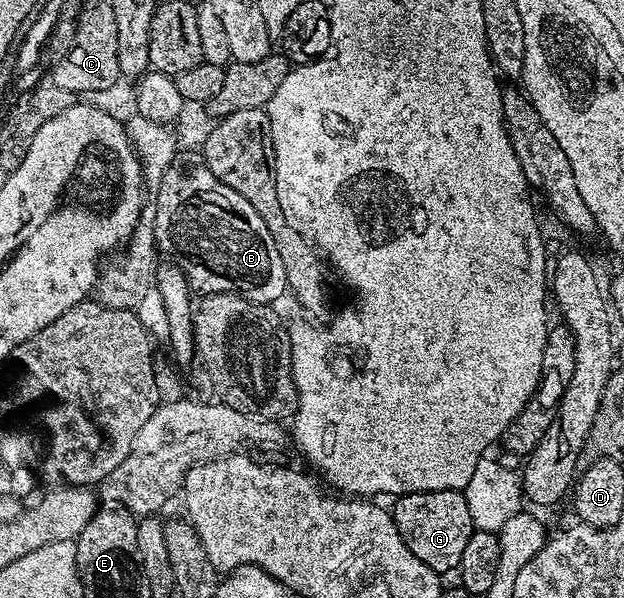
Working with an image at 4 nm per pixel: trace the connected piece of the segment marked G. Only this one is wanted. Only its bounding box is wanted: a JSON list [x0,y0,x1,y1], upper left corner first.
[392,490,475,576]

